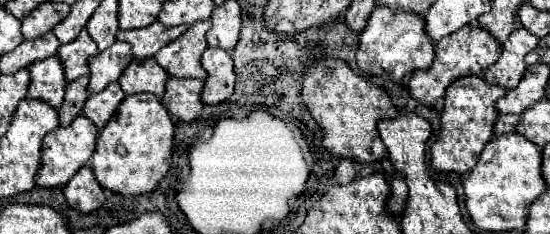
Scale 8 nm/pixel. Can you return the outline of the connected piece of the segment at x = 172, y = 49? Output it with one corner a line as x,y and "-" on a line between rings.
201,20
191,24
181,36
179,40
169,42
167,46
163,46
157,54
155,60
159,62
159,66
175,76
175,78
199,78
205,80
207,72
201,66
201,54
207,48
207,40
205,40
205,32
211,28
209,20

